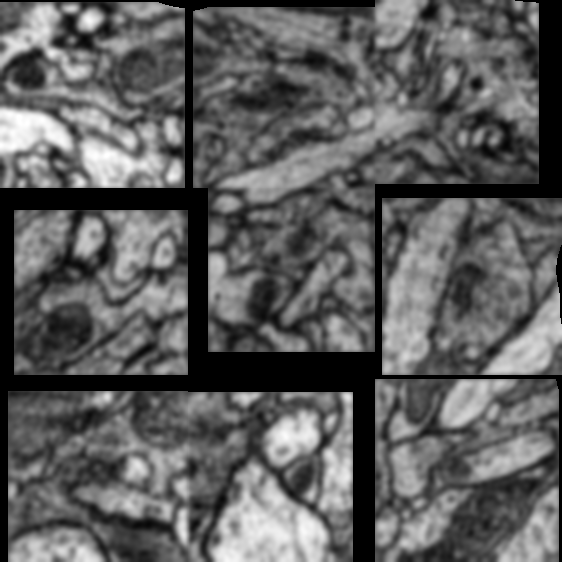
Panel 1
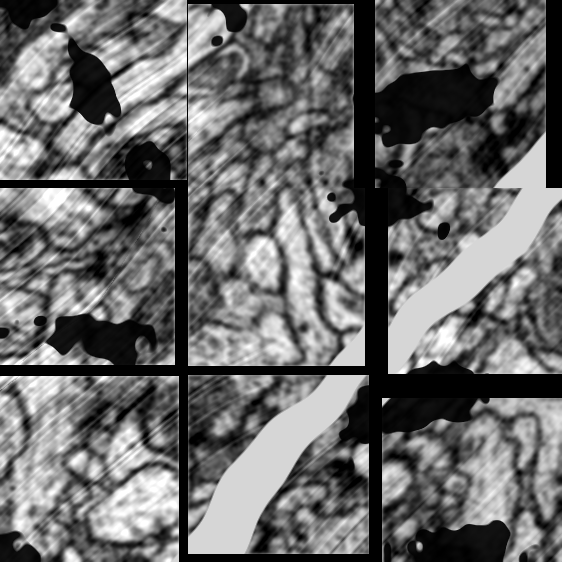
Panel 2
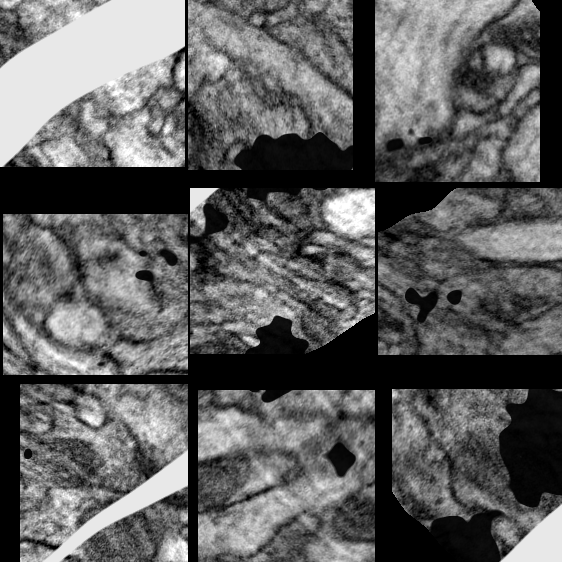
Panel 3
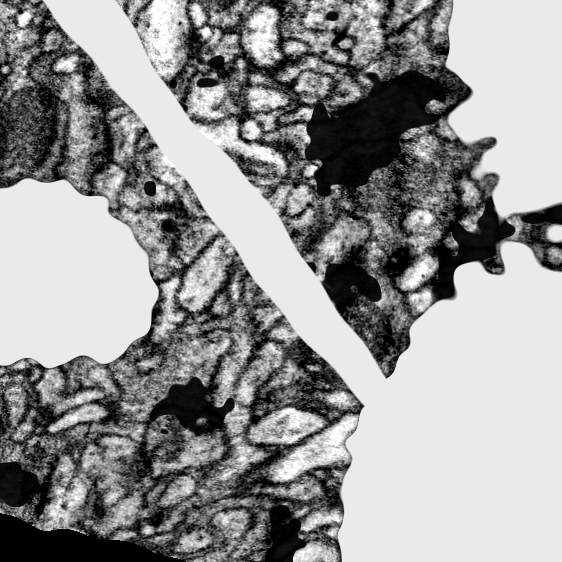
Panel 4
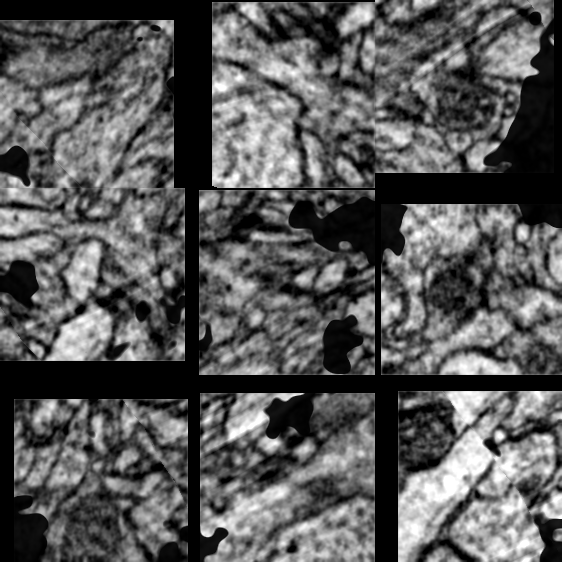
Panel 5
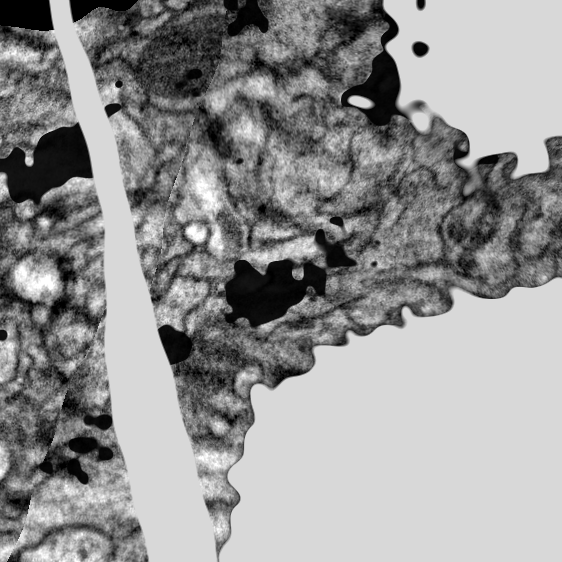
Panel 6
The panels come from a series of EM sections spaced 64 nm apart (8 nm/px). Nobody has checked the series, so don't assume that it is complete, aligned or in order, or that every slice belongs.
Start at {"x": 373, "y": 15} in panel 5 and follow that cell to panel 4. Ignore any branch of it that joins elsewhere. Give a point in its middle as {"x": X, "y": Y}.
{"x": 411, "y": 277}

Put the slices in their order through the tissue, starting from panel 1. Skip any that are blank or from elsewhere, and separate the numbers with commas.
1, 3, 2, 6, 4, 5

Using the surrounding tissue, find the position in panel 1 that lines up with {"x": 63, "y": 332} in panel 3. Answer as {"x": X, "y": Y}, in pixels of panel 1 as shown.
{"x": 212, "y": 265}

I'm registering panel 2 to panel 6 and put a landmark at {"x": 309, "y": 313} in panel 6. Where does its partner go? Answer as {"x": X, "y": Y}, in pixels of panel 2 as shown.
{"x": 214, "y": 198}

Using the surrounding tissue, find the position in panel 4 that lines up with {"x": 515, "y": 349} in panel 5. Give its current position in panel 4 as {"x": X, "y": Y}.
{"x": 412, "y": 45}

